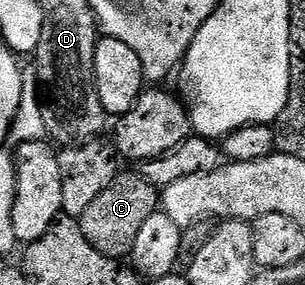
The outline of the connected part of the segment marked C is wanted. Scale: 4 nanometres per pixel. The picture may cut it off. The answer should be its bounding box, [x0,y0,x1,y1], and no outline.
[78,174,158,258]

